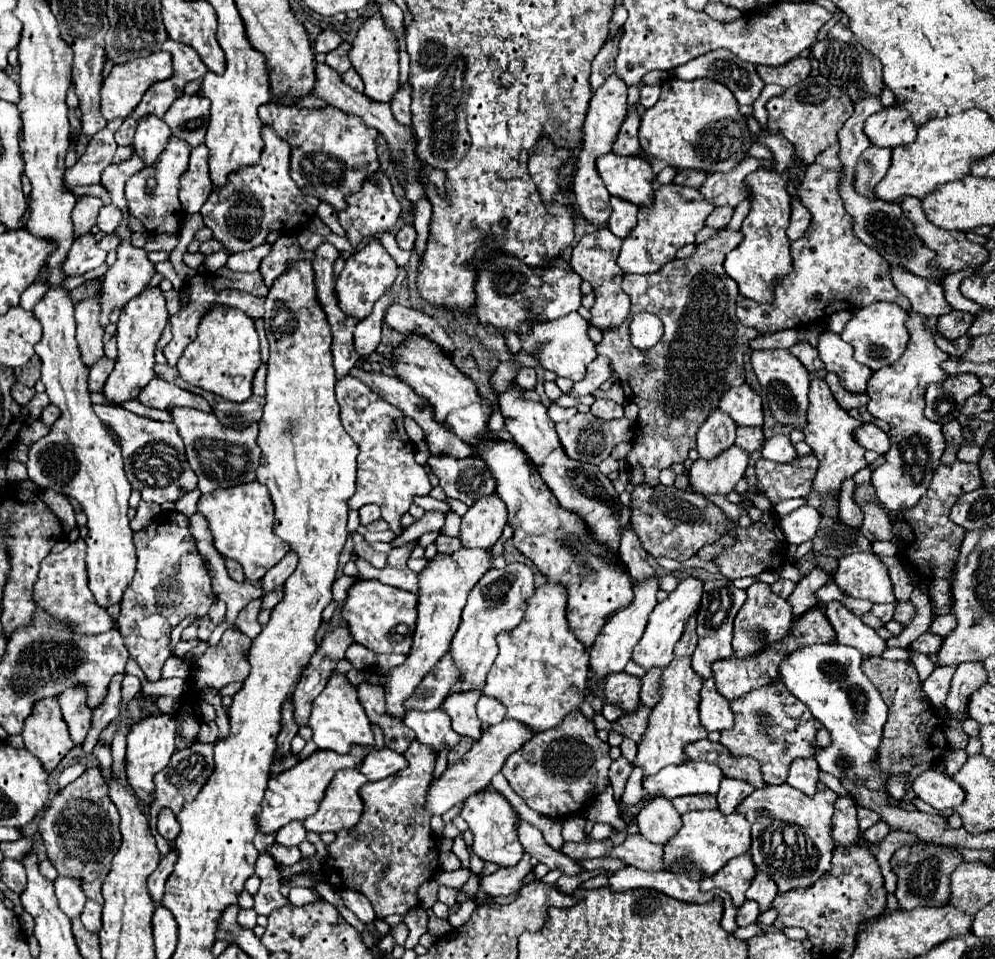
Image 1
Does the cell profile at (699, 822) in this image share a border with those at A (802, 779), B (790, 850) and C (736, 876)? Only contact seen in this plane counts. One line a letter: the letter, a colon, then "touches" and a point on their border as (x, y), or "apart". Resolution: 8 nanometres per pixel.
A: apart
B: touches (750, 829)
C: touches (725, 866)

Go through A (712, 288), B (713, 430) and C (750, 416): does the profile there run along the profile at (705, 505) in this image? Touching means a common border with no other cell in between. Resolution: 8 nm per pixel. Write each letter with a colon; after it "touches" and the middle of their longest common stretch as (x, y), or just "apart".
A: touches (650, 486)
B: apart
C: apart

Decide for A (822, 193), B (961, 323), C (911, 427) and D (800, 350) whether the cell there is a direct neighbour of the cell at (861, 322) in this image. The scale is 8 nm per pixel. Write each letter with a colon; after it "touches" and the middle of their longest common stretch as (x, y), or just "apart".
A: touches (884, 301)
B: apart
C: touches (890, 365)
D: apart

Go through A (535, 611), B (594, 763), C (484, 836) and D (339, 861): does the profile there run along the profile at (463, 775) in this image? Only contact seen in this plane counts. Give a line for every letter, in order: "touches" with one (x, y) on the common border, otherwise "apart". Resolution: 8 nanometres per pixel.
A: touches (521, 722)
B: touches (516, 750)
C: touches (472, 794)
D: touches (425, 800)

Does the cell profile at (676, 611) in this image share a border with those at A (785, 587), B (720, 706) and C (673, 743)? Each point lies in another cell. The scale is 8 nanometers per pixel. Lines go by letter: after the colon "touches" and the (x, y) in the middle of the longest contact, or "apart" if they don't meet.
A: apart
B: apart
C: touches (678, 640)

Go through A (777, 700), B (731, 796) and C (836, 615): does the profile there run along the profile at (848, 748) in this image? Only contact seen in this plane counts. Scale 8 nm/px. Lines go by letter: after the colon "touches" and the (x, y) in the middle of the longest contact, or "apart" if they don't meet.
A: touches (798, 698)
B: apart
C: touches (851, 647)

